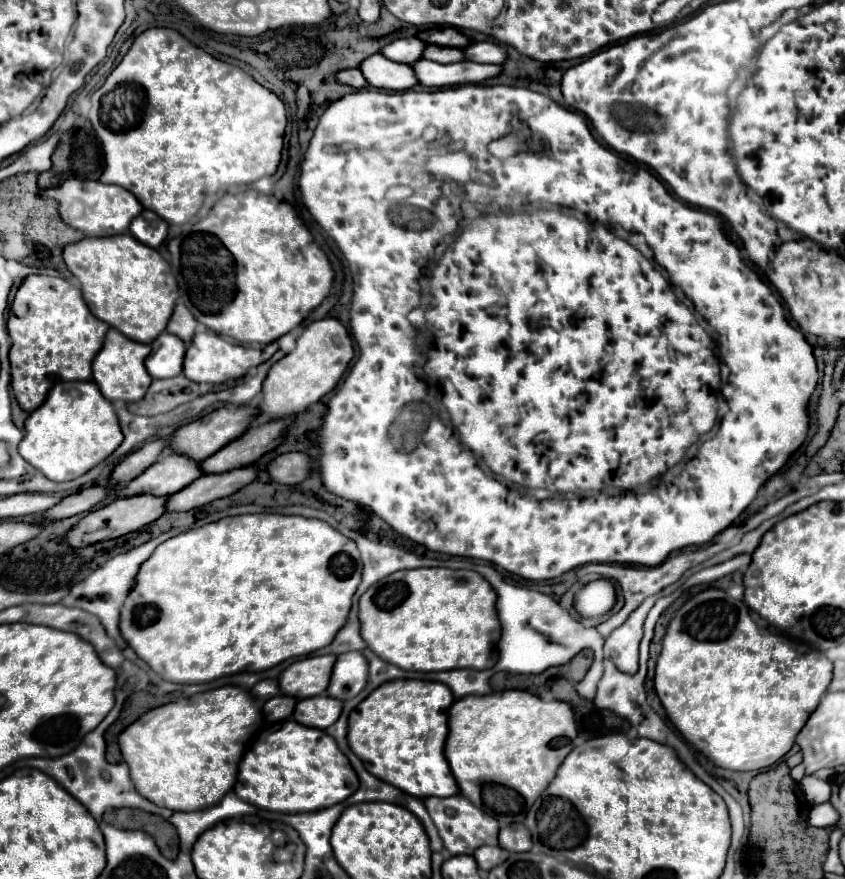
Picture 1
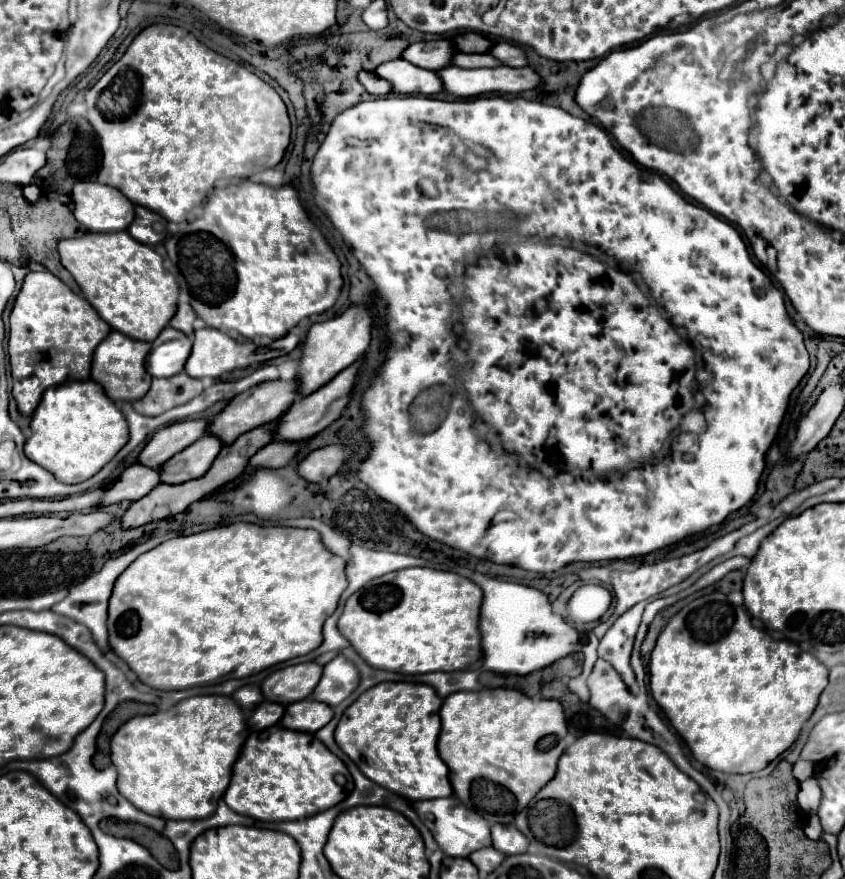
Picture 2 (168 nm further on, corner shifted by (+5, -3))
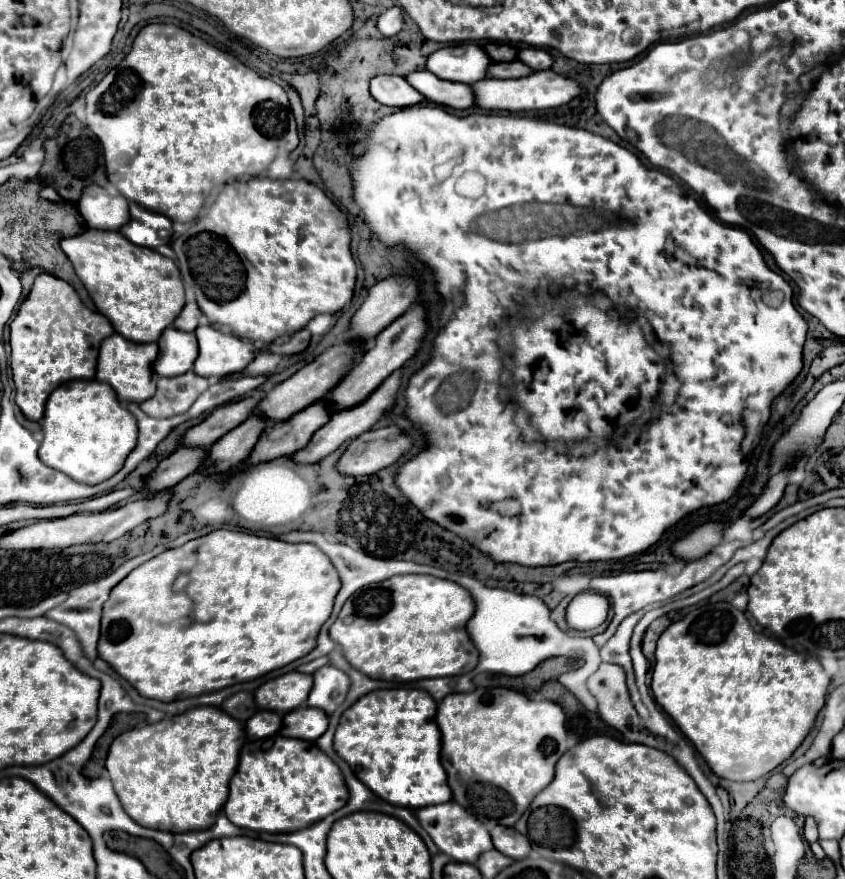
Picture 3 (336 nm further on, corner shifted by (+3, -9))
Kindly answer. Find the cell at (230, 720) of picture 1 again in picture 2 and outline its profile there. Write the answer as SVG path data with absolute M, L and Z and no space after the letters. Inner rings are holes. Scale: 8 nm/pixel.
M199 695L183 699L165 713L133 717L123 723L111 737L111 763L117 769L117 789L137 809L169 819L203 819L215 813L217 801L223 797L231 767L239 757L241 745L247 739L247 723L239 705L225 695Z

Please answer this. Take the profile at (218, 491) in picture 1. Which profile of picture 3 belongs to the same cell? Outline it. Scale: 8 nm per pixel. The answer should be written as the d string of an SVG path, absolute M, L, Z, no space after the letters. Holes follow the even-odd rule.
M401 371L391 373L391 375L369 395L369 399L365 399L365 403L361 403L361 405L357 405L357 407L353 407L353 409L349 409L349 411L343 411L343 413L333 413L331 419L329 419L329 423L325 423L321 429L317 429L317 431L313 433L311 441L307 443L307 447L295 451L293 455L289 455L289 459L291 459L293 463L299 463L299 465L317 463L317 461L321 461L323 457L327 457L329 453L333 453L341 443L345 443L345 441L349 441L349 439L355 439L355 437L359 437L361 433L369 431L369 429L381 419L381 415L385 413L385 409L393 405L395 393L397 393L397 389L399 389L399 377L401 377Z

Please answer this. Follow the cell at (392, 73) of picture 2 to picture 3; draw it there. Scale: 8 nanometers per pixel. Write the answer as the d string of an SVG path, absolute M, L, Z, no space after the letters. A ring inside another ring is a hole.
M427 69L411 71L409 75L405 75L405 81L431 103L447 105L447 107L455 107L455 109L467 109L473 105L473 93L471 93L469 85L441 81Z

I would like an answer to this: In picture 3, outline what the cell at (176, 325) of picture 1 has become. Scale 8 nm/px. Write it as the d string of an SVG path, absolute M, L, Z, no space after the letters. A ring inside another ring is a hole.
M187 303L179 313L179 317L173 321L173 327L179 331L195 331L199 325L199 319L201 319L201 311L197 303Z

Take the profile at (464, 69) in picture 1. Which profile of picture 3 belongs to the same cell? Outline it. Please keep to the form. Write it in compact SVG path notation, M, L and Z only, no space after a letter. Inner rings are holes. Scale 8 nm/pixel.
M551 69L547 71L535 71L527 77L519 79L491 79L485 77L471 85L475 105L483 109L501 109L501 111L531 111L531 109L549 109L559 107L573 99L579 93L579 85L571 79L565 79Z

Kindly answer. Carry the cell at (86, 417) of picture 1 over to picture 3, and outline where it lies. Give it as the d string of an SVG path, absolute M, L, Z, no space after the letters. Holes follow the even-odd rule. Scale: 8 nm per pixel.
M95 379L67 381L57 387L47 399L41 427L45 437L39 447L39 459L85 485L97 485L115 475L137 443L137 421L119 405L113 389Z

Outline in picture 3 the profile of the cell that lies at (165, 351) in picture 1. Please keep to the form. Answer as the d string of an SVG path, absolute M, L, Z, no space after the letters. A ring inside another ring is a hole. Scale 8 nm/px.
M167 327L159 337L157 345L159 345L159 355L153 367L159 377L183 375L185 371L193 369L193 363L197 359L195 333L185 333Z

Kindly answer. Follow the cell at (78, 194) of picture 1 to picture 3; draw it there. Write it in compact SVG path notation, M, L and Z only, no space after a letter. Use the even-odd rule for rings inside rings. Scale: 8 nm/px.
M99 185L83 189L77 209L85 219L87 227L101 231L119 231L129 223L129 203L121 195L111 195Z

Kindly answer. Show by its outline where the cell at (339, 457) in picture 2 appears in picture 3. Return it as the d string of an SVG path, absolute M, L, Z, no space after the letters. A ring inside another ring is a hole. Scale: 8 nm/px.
M397 427L371 429L349 443L337 461L337 471L347 477L371 475L395 463L411 445L411 437L403 435Z

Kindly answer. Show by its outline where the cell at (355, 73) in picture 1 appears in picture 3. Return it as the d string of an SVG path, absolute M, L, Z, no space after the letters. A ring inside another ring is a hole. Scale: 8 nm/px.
M377 75L369 83L371 97L383 105L391 107L411 107L423 101L423 95L413 91L403 77L397 75Z

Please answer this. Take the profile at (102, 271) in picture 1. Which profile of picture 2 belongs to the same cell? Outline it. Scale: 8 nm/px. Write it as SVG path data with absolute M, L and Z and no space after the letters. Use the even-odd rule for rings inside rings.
M127 231L85 233L75 239L59 241L63 267L75 277L85 299L117 331L139 341L155 341L177 309L179 285L163 267L163 257L135 241Z

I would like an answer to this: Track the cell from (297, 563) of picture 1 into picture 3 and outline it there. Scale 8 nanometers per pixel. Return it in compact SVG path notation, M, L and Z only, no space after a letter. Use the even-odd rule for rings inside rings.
M219 529L177 549L163 551L133 569L105 601L97 651L101 659L149 699L173 701L183 695L219 691L311 653L339 589L339 573L313 543L293 545L273 537Z

